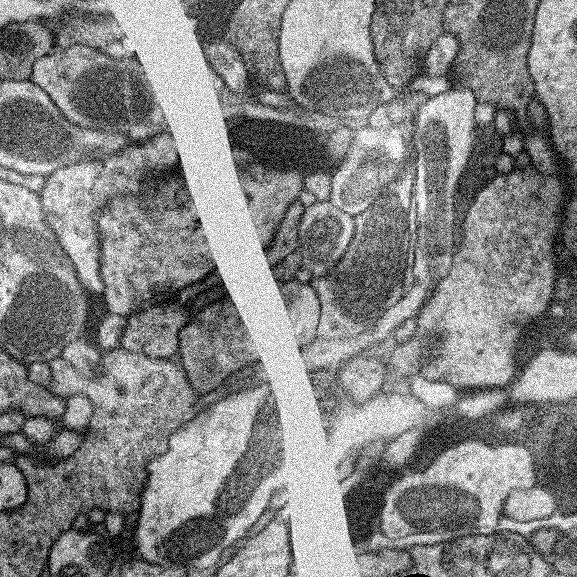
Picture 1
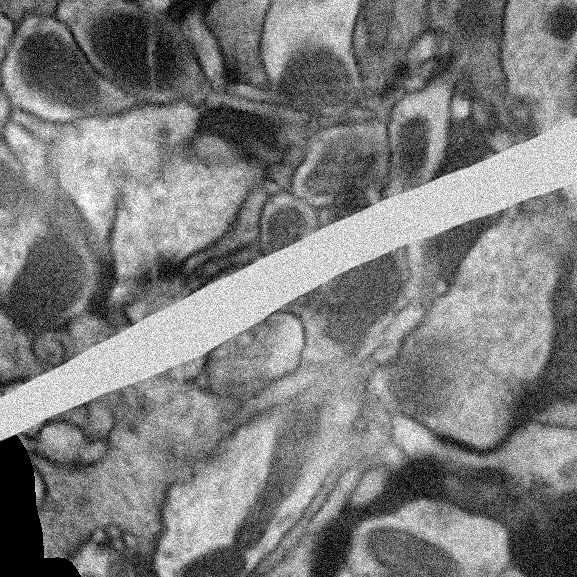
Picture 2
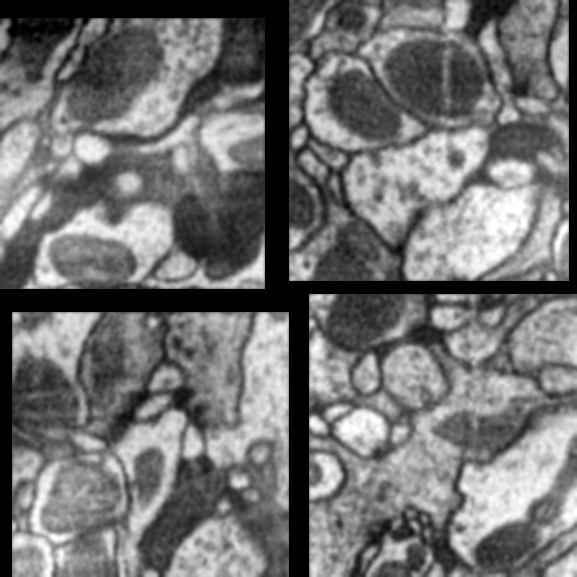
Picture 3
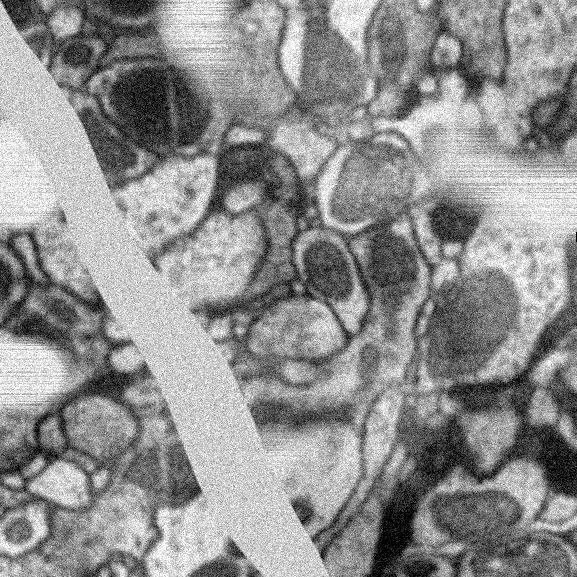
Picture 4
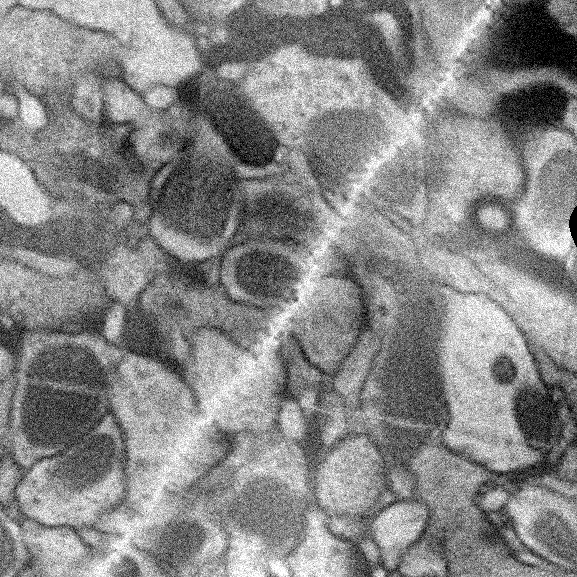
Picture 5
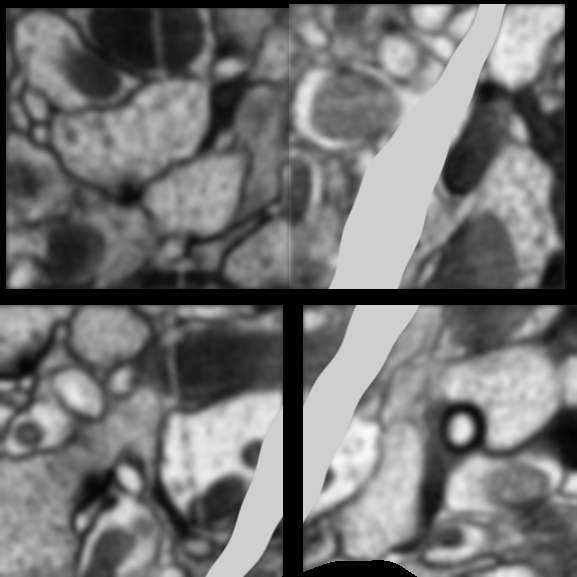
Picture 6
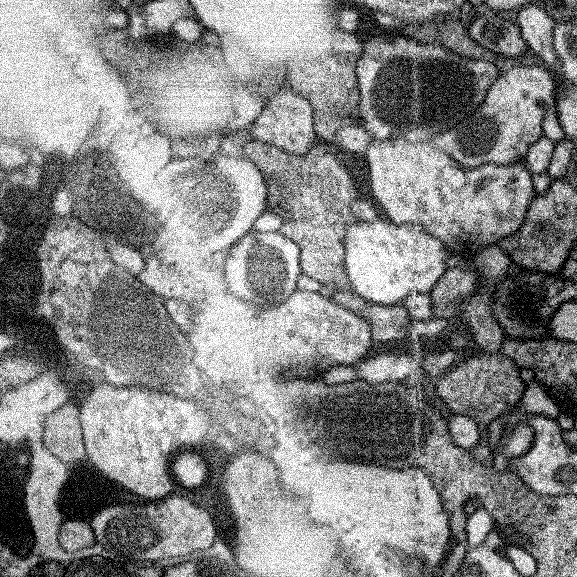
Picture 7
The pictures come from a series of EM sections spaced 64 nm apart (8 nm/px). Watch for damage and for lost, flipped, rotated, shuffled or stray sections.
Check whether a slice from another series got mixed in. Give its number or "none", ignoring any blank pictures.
none

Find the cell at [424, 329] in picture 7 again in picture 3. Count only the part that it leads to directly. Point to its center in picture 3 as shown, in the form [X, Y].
[492, 317]

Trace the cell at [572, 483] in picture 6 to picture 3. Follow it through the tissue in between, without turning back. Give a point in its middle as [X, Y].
[181, 263]

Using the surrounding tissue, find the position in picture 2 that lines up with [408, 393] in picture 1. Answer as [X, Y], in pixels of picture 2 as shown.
[386, 423]

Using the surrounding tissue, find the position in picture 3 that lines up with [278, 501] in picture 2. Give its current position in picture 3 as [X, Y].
[576, 482]

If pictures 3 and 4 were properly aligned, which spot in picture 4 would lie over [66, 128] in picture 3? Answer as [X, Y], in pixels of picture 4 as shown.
[429, 384]

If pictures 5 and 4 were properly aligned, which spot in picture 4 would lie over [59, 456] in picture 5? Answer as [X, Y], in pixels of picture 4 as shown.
[105, 119]

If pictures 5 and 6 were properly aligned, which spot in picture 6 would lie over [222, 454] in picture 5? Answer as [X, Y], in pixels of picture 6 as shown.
[116, 197]

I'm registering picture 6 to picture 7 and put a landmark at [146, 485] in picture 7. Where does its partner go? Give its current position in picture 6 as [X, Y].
[506, 442]

